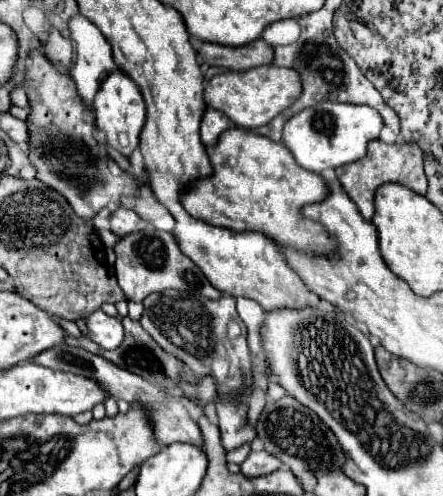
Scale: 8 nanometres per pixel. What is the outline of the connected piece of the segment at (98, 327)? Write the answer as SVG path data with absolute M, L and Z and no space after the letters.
M95 310L85 318L89 328L89 338L105 350L115 350L123 340L123 324L119 318L107 316L103 310Z

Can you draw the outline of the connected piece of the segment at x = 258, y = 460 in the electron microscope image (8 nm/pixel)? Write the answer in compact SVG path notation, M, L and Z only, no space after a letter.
M259 450L259 452L251 452L245 458L245 462L241 464L241 472L247 478L257 478L257 476L265 476L279 470L279 466L281 466L279 458L267 454L265 450Z

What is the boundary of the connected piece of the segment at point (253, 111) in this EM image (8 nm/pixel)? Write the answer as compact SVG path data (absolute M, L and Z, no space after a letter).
M255 66L243 72L223 72L213 76L205 86L205 104L229 116L235 126L255 130L289 108L299 98L299 94L301 78L295 70L277 66Z

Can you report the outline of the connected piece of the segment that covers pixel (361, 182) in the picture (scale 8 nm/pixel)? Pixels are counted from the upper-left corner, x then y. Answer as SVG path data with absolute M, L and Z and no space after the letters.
M371 140L367 156L353 162L353 164L337 168L337 178L343 186L343 190L347 192L347 196L353 198L361 216L367 222L373 216L373 194L381 184L397 182L397 184L407 184L407 188L411 188L417 194L427 192L427 178L425 178L425 172L423 172L423 152L419 150L419 146L415 146L415 142L385 144L381 140Z

